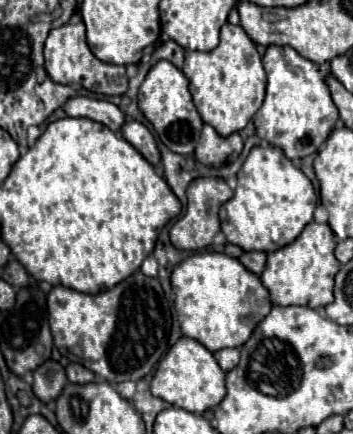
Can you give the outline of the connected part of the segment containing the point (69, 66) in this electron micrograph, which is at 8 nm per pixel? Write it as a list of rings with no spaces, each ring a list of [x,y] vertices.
[[[82,22],[54,28],[46,38],[44,58],[46,58],[46,72],[50,80],[56,84],[66,84],[66,86],[78,84],[90,92],[104,94],[104,96],[122,96],[128,90],[126,66],[104,64],[90,52],[86,44],[86,30]]]

